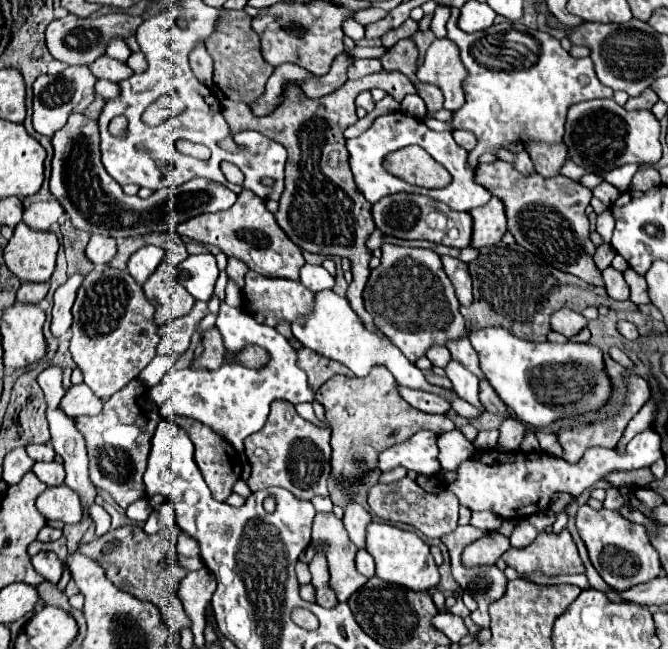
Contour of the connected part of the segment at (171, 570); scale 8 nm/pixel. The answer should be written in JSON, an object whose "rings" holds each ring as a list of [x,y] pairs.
{"rings":[[[126,525],[126,527],[110,529],[106,535],[96,537],[90,543],[80,543],[78,551],[88,555],[90,559],[98,561],[104,567],[106,577],[118,589],[122,589],[126,593],[132,593],[140,601],[154,603],[162,611],[162,617],[164,617],[166,625],[180,631],[184,627],[190,627],[192,621],[182,611],[182,603],[180,603],[178,593],[176,593],[178,585],[180,585],[180,579],[186,573],[168,563],[168,557],[176,549],[176,543],[178,543],[178,533],[176,531],[162,529],[158,535],[148,535],[136,525]]]}

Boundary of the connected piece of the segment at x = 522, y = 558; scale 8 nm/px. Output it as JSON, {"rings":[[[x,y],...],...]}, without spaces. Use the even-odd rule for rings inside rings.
{"rings":[[[566,529],[560,535],[540,533],[530,547],[508,549],[502,557],[508,567],[514,567],[520,573],[530,573],[536,569],[544,571],[546,575],[584,573],[576,545]]]}

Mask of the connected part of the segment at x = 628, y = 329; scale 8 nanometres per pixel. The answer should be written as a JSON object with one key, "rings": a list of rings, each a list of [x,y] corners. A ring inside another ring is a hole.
{"rings":[[[620,319],[618,323],[616,323],[616,329],[618,329],[618,333],[620,335],[624,335],[626,339],[638,339],[638,331],[636,331],[636,325],[634,323],[630,323],[630,321],[624,321],[624,319]]]}

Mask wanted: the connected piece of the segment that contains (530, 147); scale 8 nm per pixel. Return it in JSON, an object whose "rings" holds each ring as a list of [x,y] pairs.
{"rings":[[[530,141],[524,147],[524,151],[530,155],[530,159],[534,163],[534,171],[544,175],[544,177],[558,175],[560,167],[568,159],[564,143],[552,143],[552,145],[546,143],[544,145],[544,143],[538,143],[538,141]]]}

